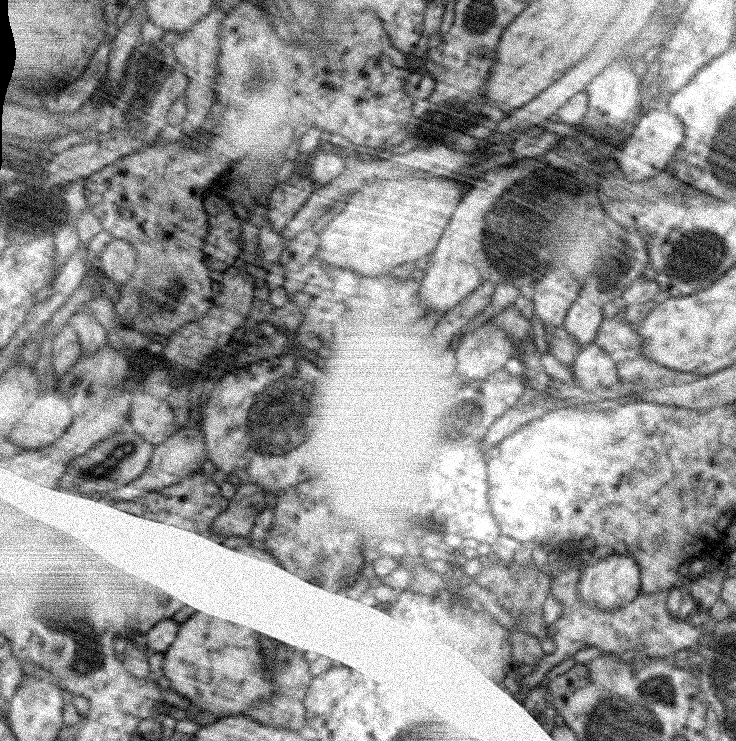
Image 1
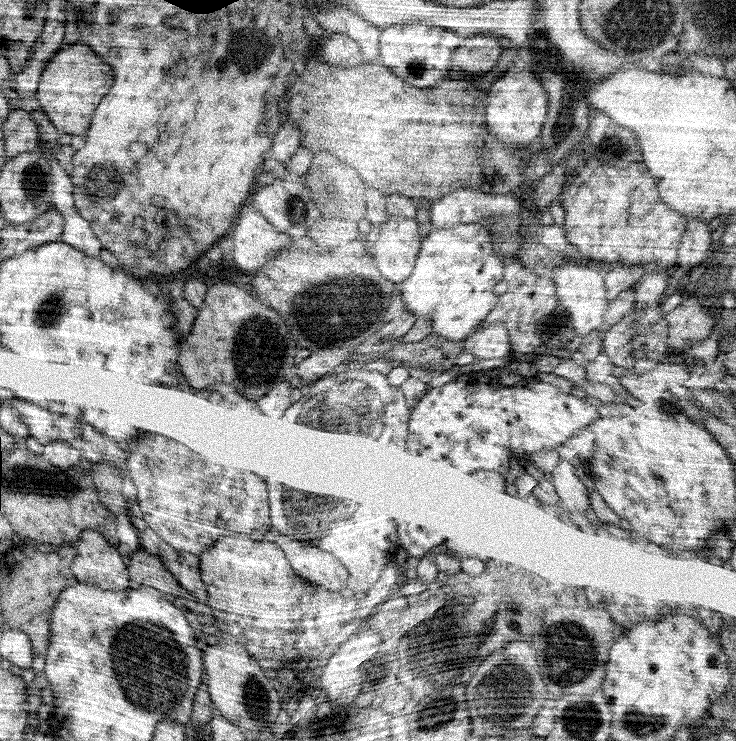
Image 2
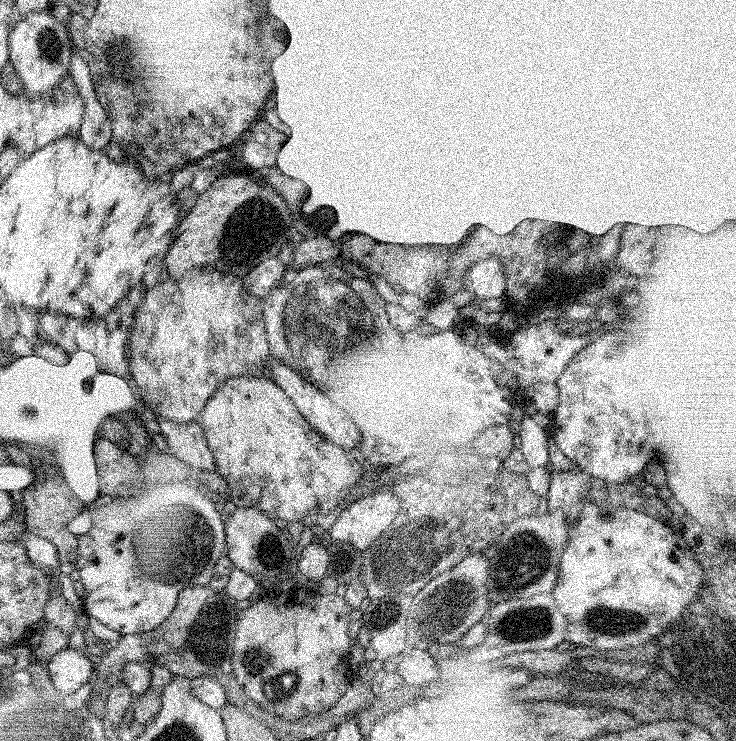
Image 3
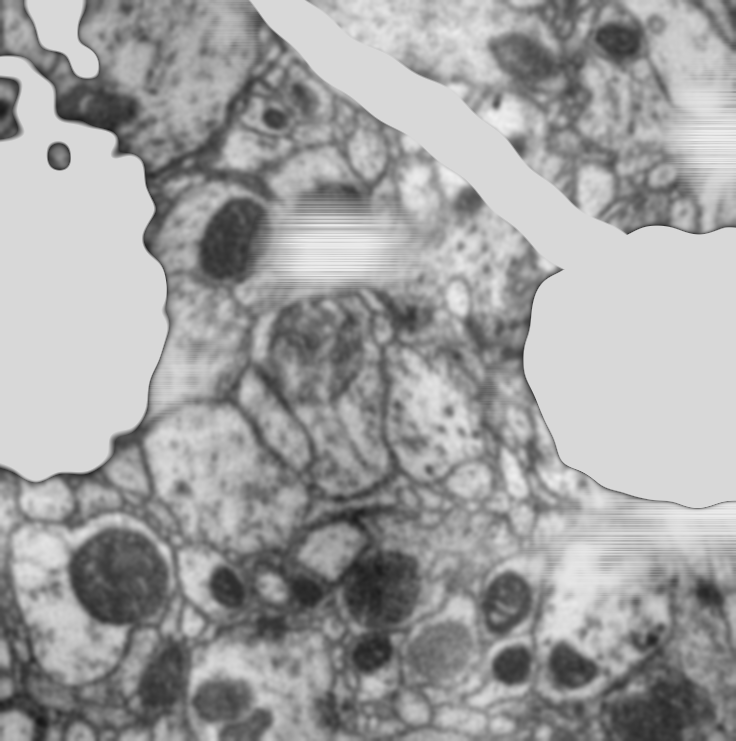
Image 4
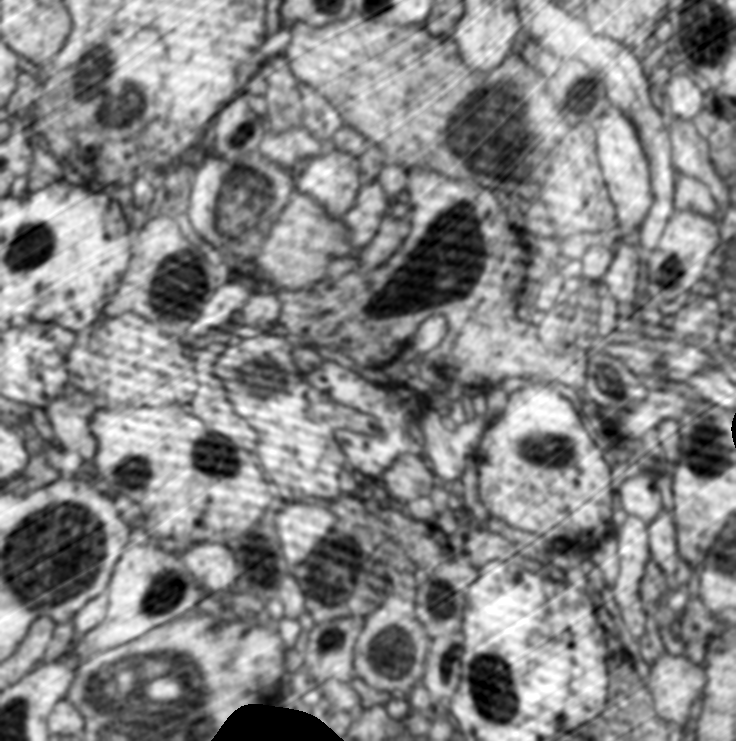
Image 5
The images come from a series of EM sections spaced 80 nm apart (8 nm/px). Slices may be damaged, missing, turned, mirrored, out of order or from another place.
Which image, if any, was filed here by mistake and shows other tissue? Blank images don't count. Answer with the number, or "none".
1

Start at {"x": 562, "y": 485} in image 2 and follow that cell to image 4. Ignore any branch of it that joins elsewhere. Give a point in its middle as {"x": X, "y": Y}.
{"x": 518, "y": 486}

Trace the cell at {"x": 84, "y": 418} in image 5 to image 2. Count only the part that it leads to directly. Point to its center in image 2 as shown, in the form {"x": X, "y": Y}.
{"x": 185, "y": 568}

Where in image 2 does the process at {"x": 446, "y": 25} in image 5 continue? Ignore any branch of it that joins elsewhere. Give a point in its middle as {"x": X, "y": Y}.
{"x": 478, "y": 54}

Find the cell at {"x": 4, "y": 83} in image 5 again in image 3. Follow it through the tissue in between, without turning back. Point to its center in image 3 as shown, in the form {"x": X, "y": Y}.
{"x": 40, "y": 47}

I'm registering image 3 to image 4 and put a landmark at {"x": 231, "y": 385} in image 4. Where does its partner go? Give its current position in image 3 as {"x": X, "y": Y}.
{"x": 266, "y": 364}

